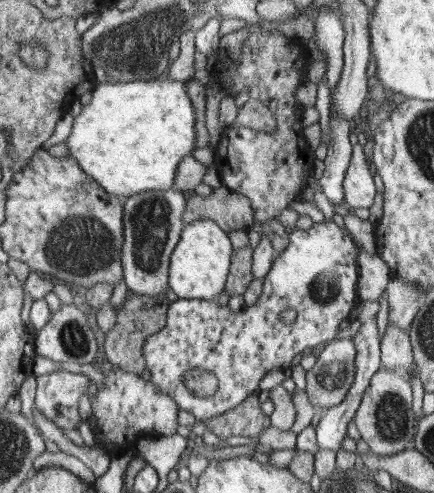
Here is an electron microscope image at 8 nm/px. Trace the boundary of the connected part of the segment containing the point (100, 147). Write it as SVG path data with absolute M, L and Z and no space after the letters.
M197 76L186 82L170 78L147 81L117 82L109 81L96 84L92 98L83 106L81 113L74 116L72 133L65 141L74 157L97 183L100 183L109 194L125 200L139 192L147 190L168 190L175 183L178 165L182 158L192 155L195 150L196 115L194 105L187 93L187 85Z

